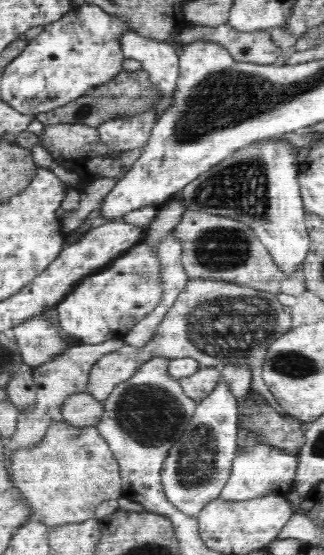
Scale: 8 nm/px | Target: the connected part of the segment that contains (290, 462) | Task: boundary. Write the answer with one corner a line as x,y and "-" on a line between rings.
258,445
238,450
232,464
232,473
220,498
225,501
247,501
263,496
285,496
292,490
299,456
276,447

